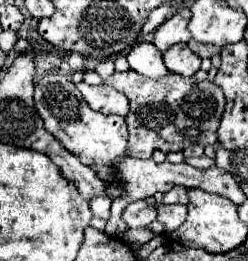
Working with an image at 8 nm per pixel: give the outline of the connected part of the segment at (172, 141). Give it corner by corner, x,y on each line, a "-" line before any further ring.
127,70
115,72
107,78
107,84
129,98
129,114
125,116
125,122
129,128
129,154
133,158
151,158
155,150
169,154
183,152
195,144
207,146
217,142
217,128
223,116
225,98
221,88
213,82
197,82
195,78
181,78
177,74
151,80

